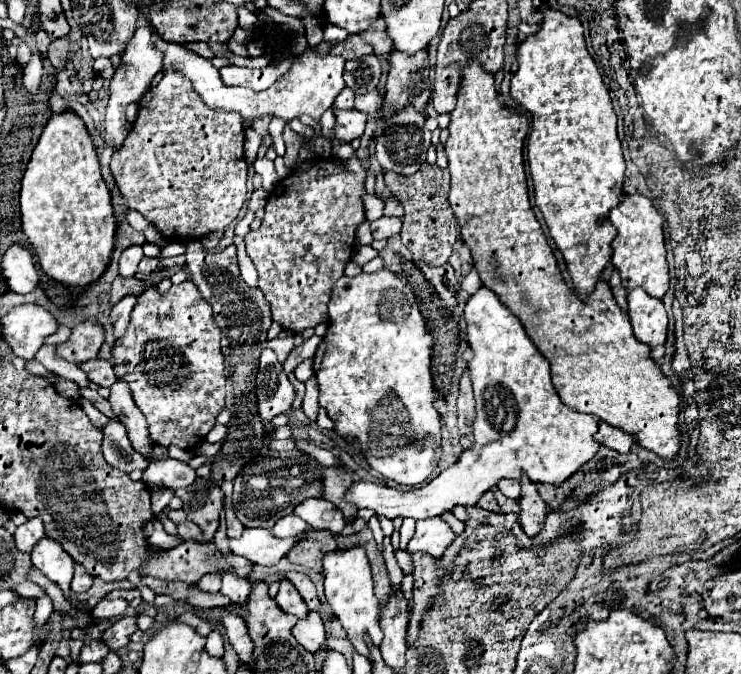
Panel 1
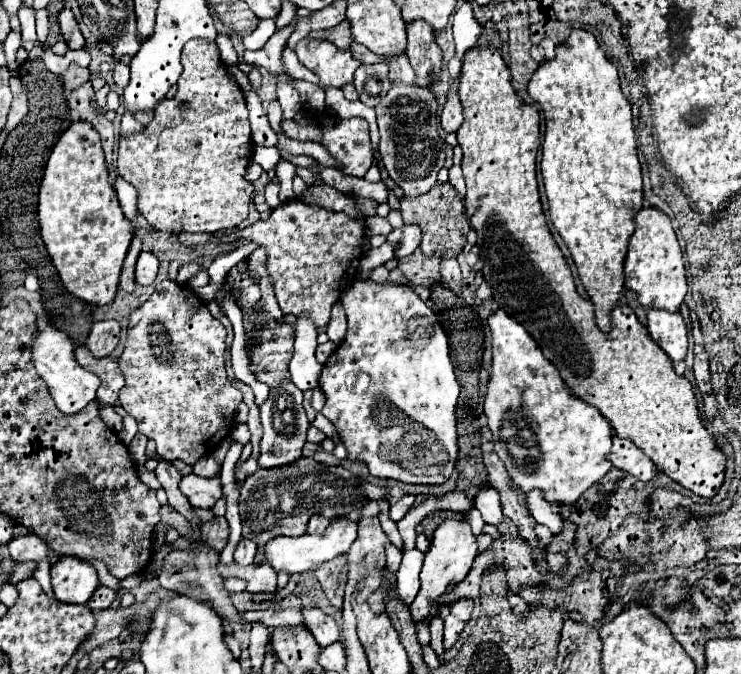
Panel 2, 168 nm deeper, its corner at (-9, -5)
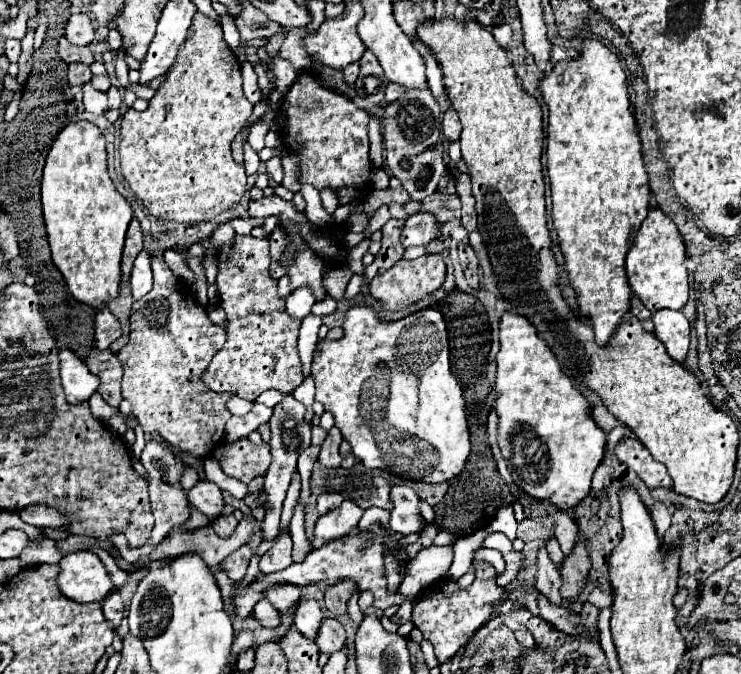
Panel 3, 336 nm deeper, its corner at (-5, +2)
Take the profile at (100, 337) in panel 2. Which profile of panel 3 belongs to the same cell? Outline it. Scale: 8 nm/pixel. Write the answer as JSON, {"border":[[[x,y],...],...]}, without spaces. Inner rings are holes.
{"border":[[[102,309],[98,315],[96,315],[96,333],[94,333],[94,343],[98,349],[108,349],[112,341],[116,341],[122,331],[120,331],[120,321],[108,311],[108,309]]]}

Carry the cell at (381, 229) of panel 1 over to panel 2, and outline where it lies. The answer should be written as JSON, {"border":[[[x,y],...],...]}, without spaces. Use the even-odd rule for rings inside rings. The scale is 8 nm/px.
{"border":[[[402,226],[388,234],[388,244],[394,248],[396,258],[410,256],[422,242],[422,230],[418,226]]]}

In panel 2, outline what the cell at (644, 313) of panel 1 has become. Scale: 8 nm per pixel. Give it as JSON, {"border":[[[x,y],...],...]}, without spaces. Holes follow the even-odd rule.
{"border":[[[648,310],[648,332],[652,340],[672,358],[672,362],[680,362],[688,352],[688,330],[684,318],[666,310]]]}

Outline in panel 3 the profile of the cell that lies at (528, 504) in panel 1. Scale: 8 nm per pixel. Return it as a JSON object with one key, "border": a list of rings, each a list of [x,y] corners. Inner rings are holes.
{"border":[[[578,539],[572,553],[564,557],[564,561],[558,565],[560,575],[562,575],[562,587],[560,587],[560,595],[564,599],[574,599],[582,587],[584,587],[584,579],[590,571],[590,559],[588,553],[584,549],[584,541]]]}

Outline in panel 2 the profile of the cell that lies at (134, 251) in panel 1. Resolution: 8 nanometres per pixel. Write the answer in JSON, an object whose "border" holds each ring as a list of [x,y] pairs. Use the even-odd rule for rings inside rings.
{"border":[[[142,252],[136,264],[136,282],[140,286],[150,286],[158,274],[158,258],[154,252]]]}

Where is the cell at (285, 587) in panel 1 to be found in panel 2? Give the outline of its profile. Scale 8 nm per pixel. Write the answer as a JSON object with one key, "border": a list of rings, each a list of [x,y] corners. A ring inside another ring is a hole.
{"border":[[[304,608],[302,614],[304,614],[304,620],[306,620],[306,628],[312,632],[312,636],[316,638],[316,642],[322,648],[340,640],[340,628],[336,626],[332,616],[324,614],[318,608]]]}

